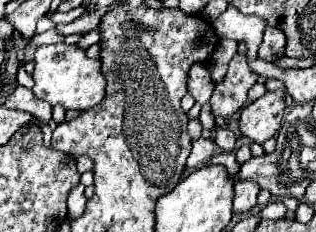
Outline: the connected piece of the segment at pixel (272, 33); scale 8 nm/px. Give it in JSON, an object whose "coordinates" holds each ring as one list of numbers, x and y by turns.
{"coordinates":[[268,25,266,31,264,31,264,41,262,41,262,45,260,45,258,55,260,55,260,59,264,59,264,61,274,61,274,57,278,57,278,53,282,53,284,45,286,45,284,33,282,33,280,29]]}

